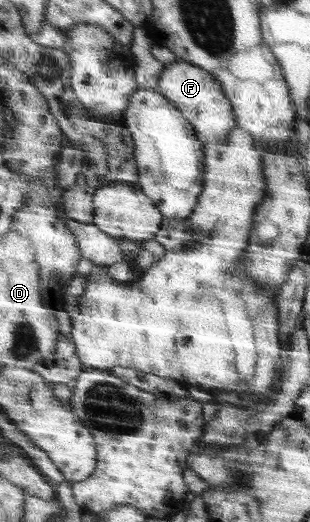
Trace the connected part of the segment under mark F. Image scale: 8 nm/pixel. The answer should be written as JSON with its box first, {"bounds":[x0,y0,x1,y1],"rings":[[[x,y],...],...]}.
{"bounds":[157,59,239,144],"rings":[[[181,59],[173,65],[165,66],[157,89],[166,94],[190,119],[200,141],[206,144],[227,143],[232,133],[239,131],[234,103],[226,95],[223,83],[205,68]]]}

